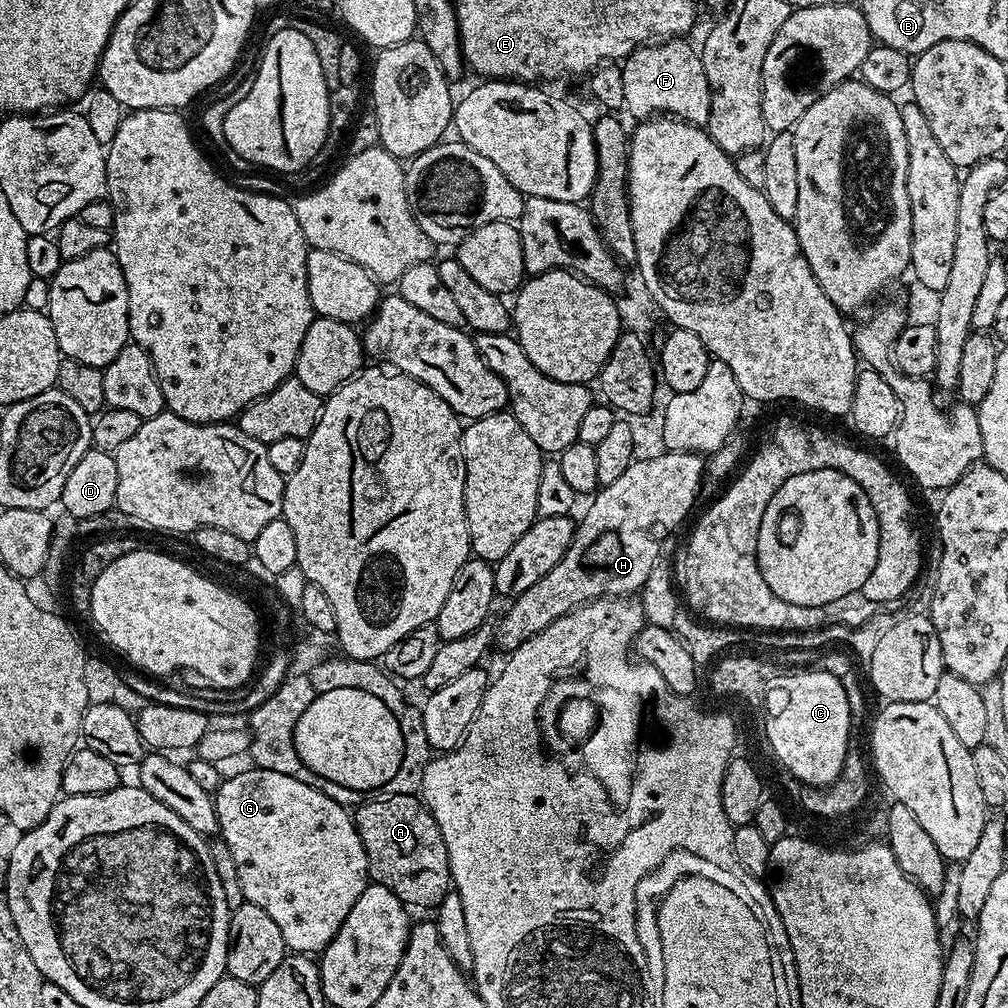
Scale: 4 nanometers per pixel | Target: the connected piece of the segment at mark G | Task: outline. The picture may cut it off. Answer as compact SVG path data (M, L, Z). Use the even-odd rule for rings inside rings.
M266 766L249 767L245 772L236 772L229 780L222 781L220 789L214 792L216 820L221 835L224 834L224 844L232 855L240 888L249 905L266 910L266 914L278 922L285 949L319 954L336 937L346 914L350 914L354 902L369 883L366 850L356 833L350 812L338 801L331 800L327 791L320 791ZM308 828L312 828L312 841L304 845L308 840Z

